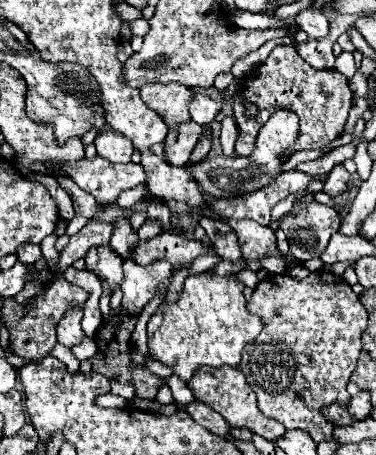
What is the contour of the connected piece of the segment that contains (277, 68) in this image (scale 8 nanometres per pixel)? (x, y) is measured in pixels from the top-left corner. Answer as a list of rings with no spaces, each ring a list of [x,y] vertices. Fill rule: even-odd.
[[[276,46],[270,56],[266,58],[264,64],[260,64],[258,68],[254,68],[246,78],[240,80],[240,96],[242,100],[234,102],[234,118],[236,118],[236,124],[238,124],[238,140],[236,140],[236,154],[238,156],[250,156],[252,150],[254,150],[254,142],[256,142],[256,134],[258,130],[268,122],[268,118],[278,112],[278,110],[290,110],[294,114],[300,116],[300,132],[298,132],[298,140],[292,148],[292,152],[298,152],[298,150],[312,150],[312,148],[322,148],[326,144],[330,144],[332,140],[336,140],[342,132],[344,132],[344,124],[348,120],[348,112],[352,108],[352,92],[350,92],[350,86],[348,86],[348,80],[336,72],[336,70],[318,70],[318,68],[312,68],[310,64],[306,64],[298,52],[292,48],[292,46]],[[244,102],[252,102],[256,106],[256,116],[254,118],[248,118],[246,114],[246,106]]]

